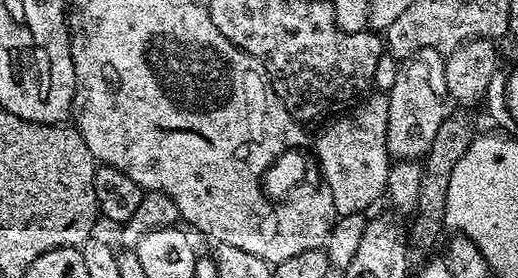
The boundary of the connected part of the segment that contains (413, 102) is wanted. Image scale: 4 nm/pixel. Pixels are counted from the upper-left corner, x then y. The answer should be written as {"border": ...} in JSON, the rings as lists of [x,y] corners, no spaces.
{"border":[[[421,48],[410,54],[402,63],[401,73],[387,94],[389,104],[387,150],[391,153],[392,159],[422,159],[433,144],[437,128],[441,127],[443,118],[449,113],[446,67],[444,55],[433,48]]]}

